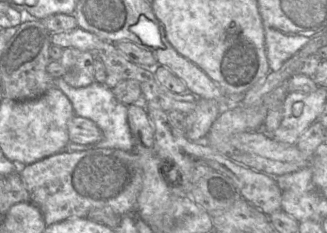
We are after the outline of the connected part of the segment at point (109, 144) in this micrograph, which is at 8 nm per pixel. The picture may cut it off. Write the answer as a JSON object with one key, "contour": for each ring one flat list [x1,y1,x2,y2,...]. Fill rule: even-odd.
{"contour":[[54,78,54,84,69,99,75,116,90,119,100,128,103,134,102,139,97,143,77,145,69,142,62,151,74,152,96,148,120,149,127,152,133,151,134,141,127,120,128,106,120,103,115,98,111,89,95,81,86,87,74,88,68,85,63,78]]}

